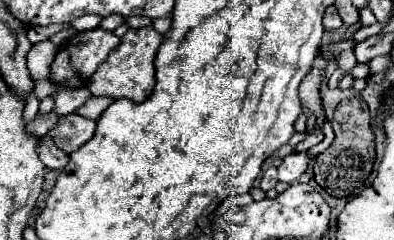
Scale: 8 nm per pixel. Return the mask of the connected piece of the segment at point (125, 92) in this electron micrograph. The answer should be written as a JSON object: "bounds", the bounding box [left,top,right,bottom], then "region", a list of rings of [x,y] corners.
{"bounds":[89,26,161,102],"region":[[[153,26],[145,28],[129,28],[121,38],[119,46],[107,56],[107,60],[97,68],[93,78],[89,80],[89,90],[93,96],[111,96],[111,98],[129,98],[133,102],[143,102],[149,98],[155,86],[155,54],[161,46],[161,34]]]}

